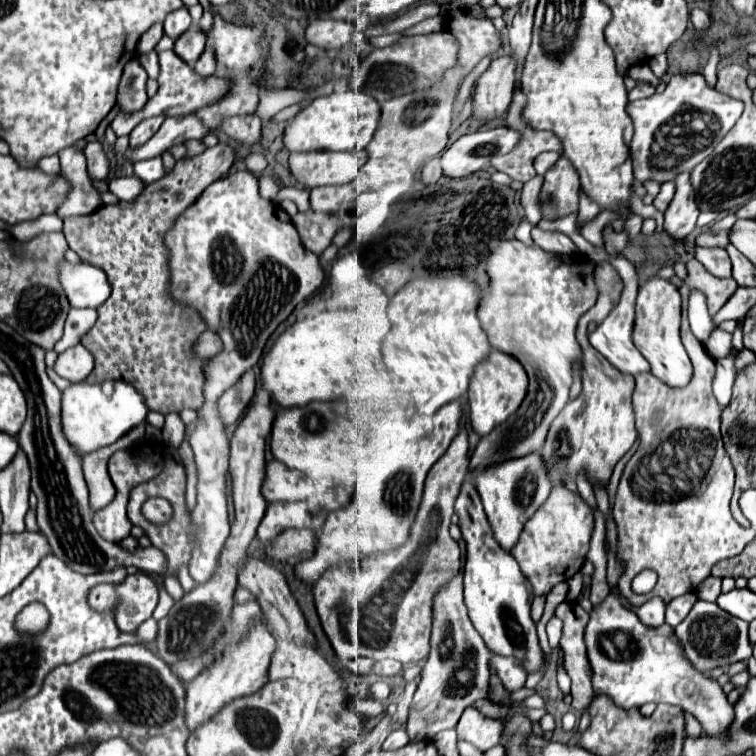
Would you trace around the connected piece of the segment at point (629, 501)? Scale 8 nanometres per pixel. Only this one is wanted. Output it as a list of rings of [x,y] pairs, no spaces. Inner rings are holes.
[[[697,260],[687,262],[689,276],[679,288],[681,292],[681,342],[693,364],[691,382],[685,388],[671,388],[651,372],[643,372],[635,378],[633,410],[635,428],[639,436],[639,448],[625,464],[613,518],[617,524],[617,558],[623,564],[619,578],[619,590],[635,606],[659,596],[665,604],[673,598],[693,592],[705,578],[711,576],[715,562],[741,554],[741,550],[755,538],[755,532],[739,526],[729,510],[733,496],[735,470],[725,454],[717,404],[711,392],[711,380],[715,364],[707,356],[701,342],[691,334],[687,322],[687,300],[691,290],[701,290],[707,298],[707,308],[713,317],[719,308],[737,290],[733,278],[715,278]],[[651,568],[659,580],[649,594],[635,594],[631,590],[631,578],[641,570]]]

